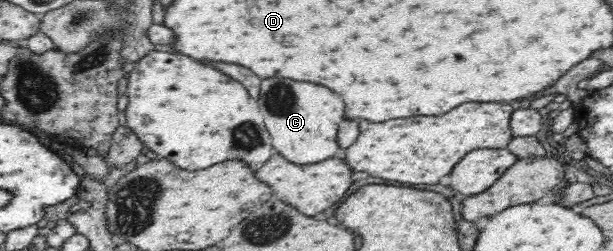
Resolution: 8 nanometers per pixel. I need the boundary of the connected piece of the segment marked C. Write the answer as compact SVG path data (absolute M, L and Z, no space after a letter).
M267 79L261 83L258 104L273 147L287 161L295 165L315 165L342 155L343 149L337 142L337 127L343 121L345 103L337 93L321 85Z

